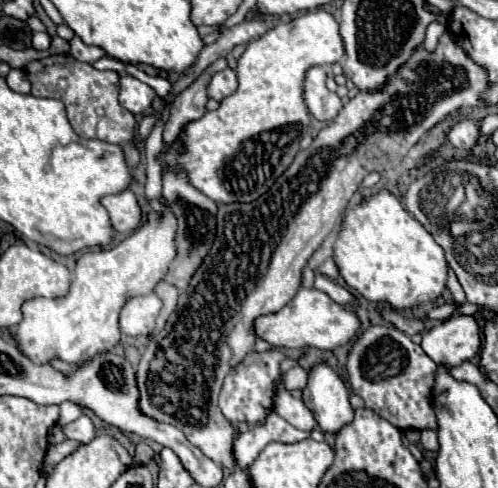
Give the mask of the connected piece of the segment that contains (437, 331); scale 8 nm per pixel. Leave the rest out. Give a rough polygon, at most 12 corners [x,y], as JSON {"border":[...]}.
{"border":[[458,315],[422,335],[424,353],[446,369],[480,349],[474,317]]}

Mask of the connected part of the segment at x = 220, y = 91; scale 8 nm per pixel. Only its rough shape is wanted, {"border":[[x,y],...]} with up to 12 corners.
{"border":[[232,69],[216,73],[208,85],[208,95],[222,101],[238,89]]}

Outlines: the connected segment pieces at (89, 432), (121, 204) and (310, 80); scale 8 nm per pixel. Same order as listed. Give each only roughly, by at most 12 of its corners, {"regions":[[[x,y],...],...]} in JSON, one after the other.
{"regions":[[[88,415],[66,425],[68,439],[88,443],[96,435]],[[126,189],[102,199],[118,233],[140,227],[142,209]],[[326,71],[306,73],[304,99],[318,121],[332,121],[340,97],[326,87]]]}

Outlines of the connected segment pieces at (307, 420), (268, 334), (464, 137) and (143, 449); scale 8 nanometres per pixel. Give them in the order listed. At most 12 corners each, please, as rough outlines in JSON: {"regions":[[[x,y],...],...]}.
{"regions":[[[280,391],[274,397],[274,411],[302,431],[312,431],[316,419],[310,409]],[[318,289],[258,317],[274,347],[332,351],[360,319]],[[474,121],[456,123],[448,141],[470,151],[478,145],[478,127]],[[138,443],[134,453],[136,465],[154,461],[154,451],[148,445]]]}

